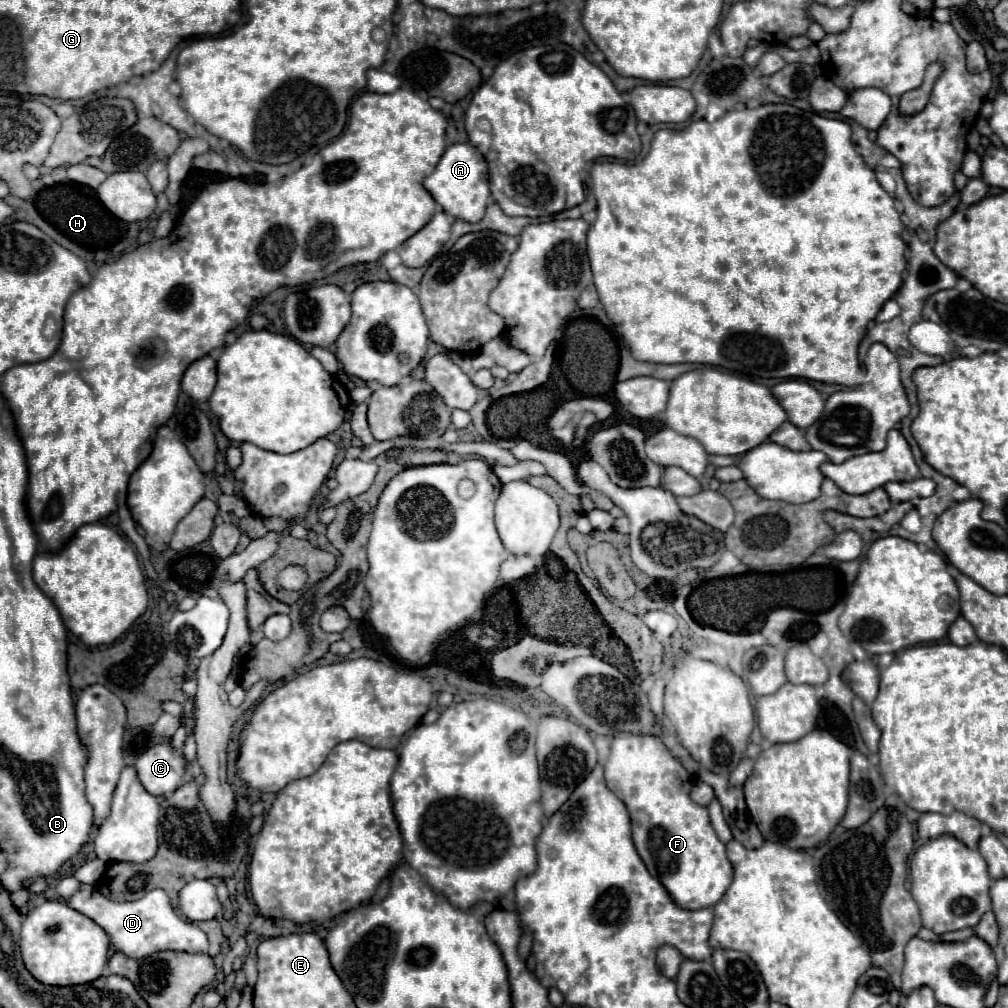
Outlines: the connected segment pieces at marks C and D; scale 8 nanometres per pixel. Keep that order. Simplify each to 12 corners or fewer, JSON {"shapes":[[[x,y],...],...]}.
{"shapes":[[[168,743],[136,759],[144,789],[158,797],[174,793],[184,759]],[[82,885],[68,905],[130,959],[206,953],[162,889],[114,903]]]}

